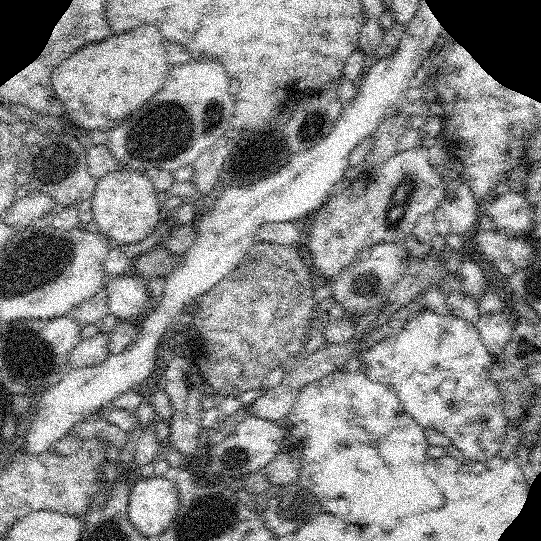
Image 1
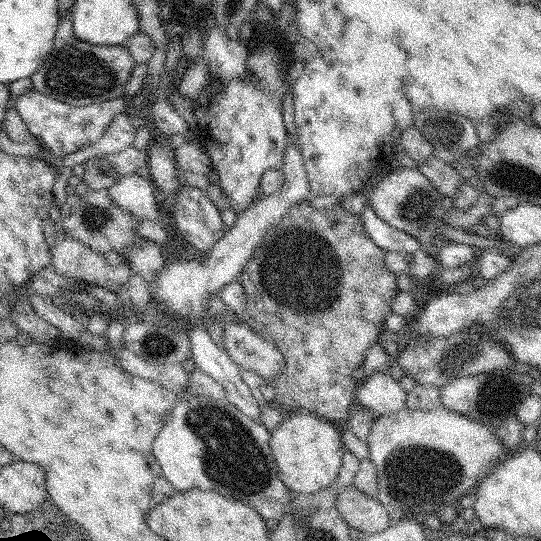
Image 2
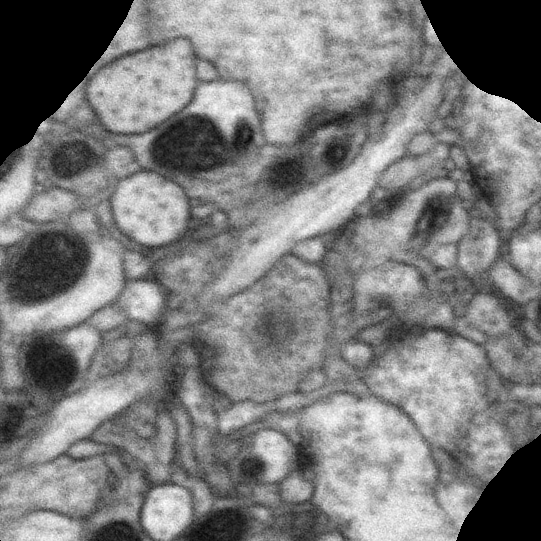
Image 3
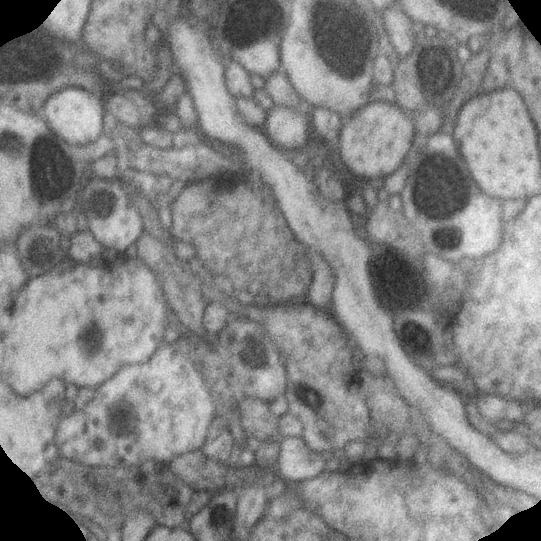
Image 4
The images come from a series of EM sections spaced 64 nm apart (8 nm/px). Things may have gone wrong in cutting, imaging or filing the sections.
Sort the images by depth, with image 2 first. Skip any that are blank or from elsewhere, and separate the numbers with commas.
2, 3, 1, 4

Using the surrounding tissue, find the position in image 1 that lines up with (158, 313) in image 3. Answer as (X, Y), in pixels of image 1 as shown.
(137, 307)

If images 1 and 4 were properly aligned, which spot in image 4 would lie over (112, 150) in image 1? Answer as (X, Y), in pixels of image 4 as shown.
(434, 133)

